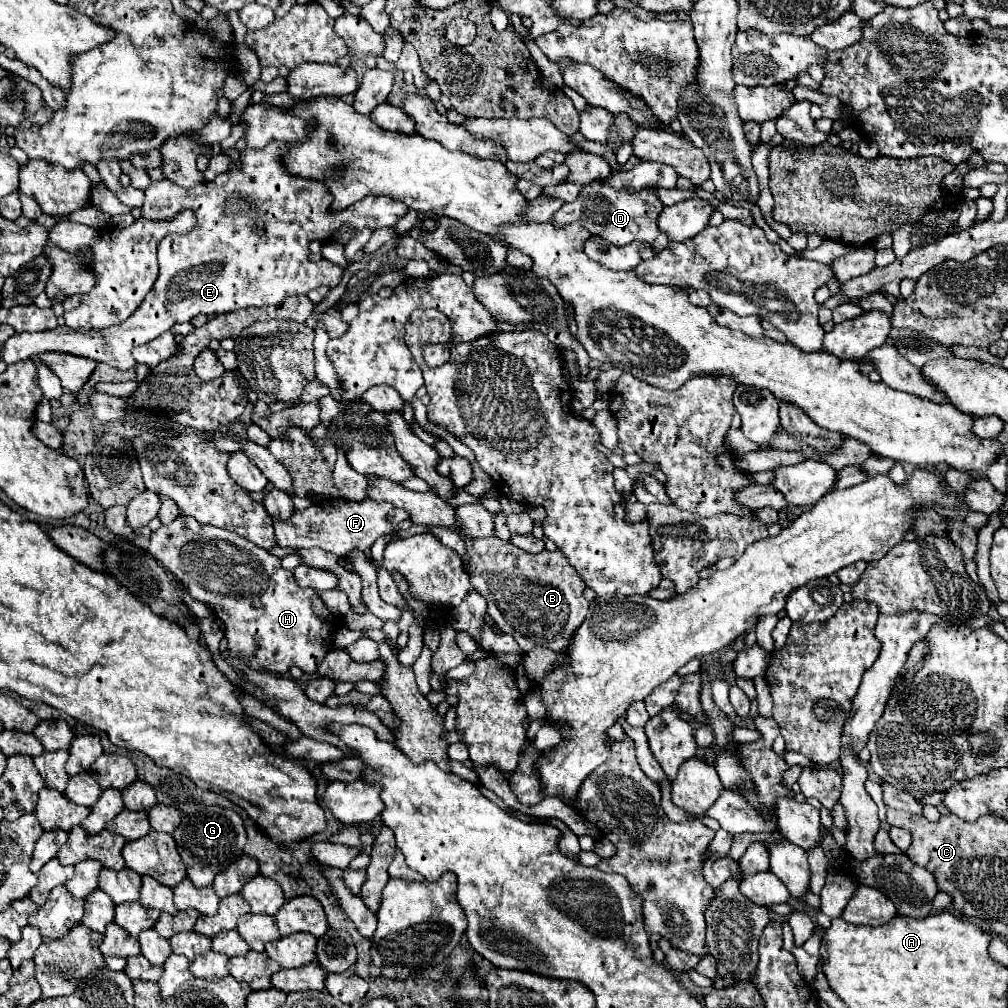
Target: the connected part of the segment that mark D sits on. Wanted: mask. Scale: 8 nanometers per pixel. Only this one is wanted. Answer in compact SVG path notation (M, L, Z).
M594 181L592 187L584 187L584 191L576 201L560 207L558 213L554 213L552 223L554 225L580 223L590 233L598 233L600 237L604 237L608 243L614 245L626 245L636 239L644 243L652 243L660 233L656 225L656 217L660 215L660 209L662 203L652 189L644 189L640 193L624 193L624 191L612 191L610 185L602 185Z

